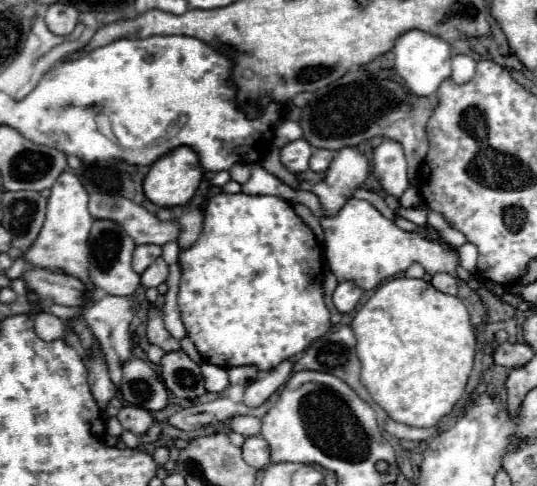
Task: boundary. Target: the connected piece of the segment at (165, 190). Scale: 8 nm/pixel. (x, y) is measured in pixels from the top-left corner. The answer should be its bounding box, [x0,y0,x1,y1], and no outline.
[143,147,203,207]

